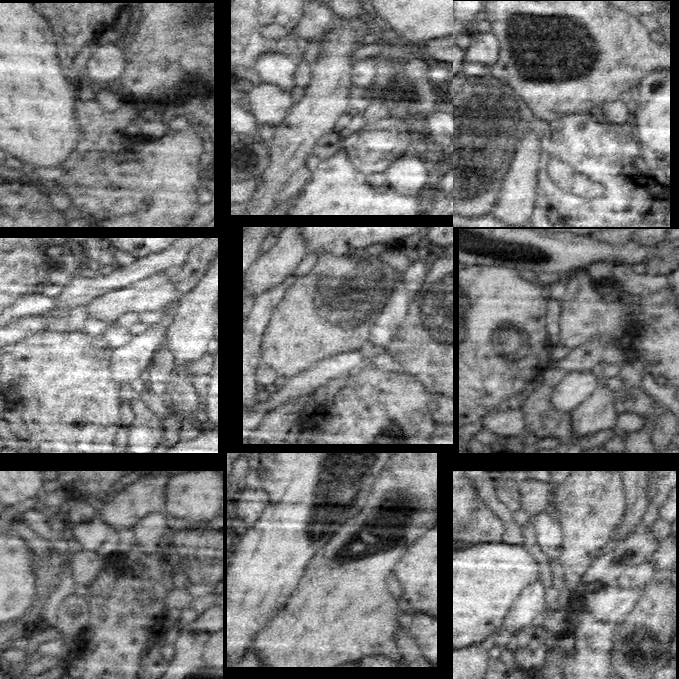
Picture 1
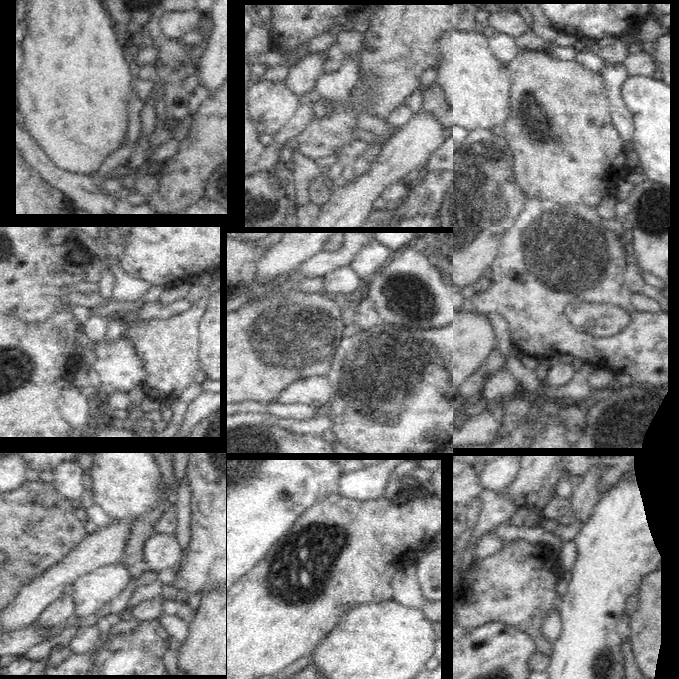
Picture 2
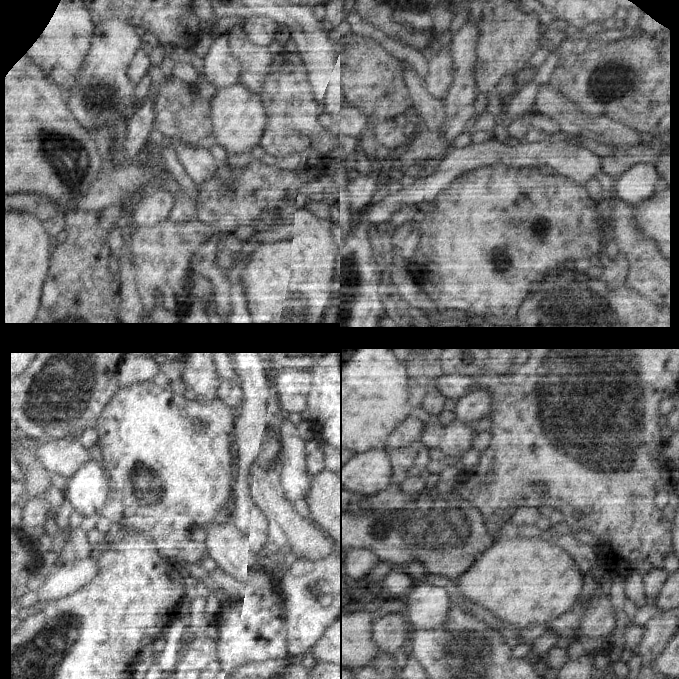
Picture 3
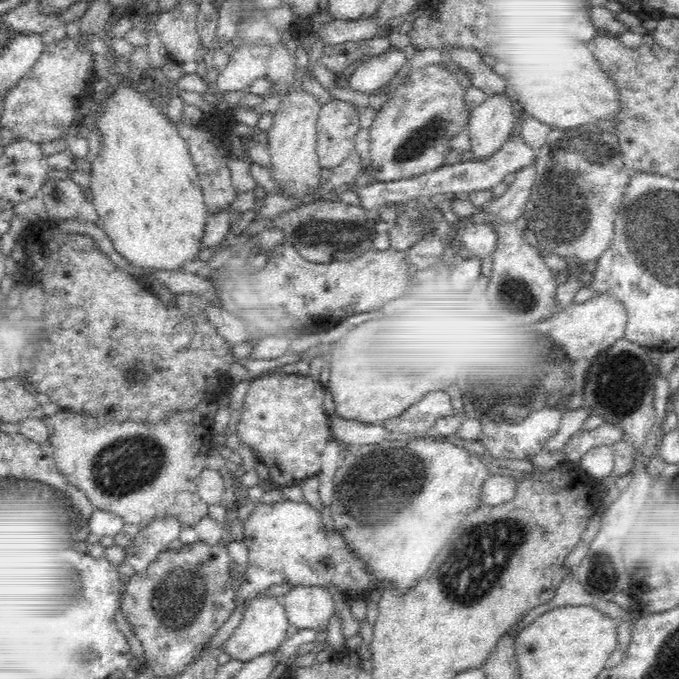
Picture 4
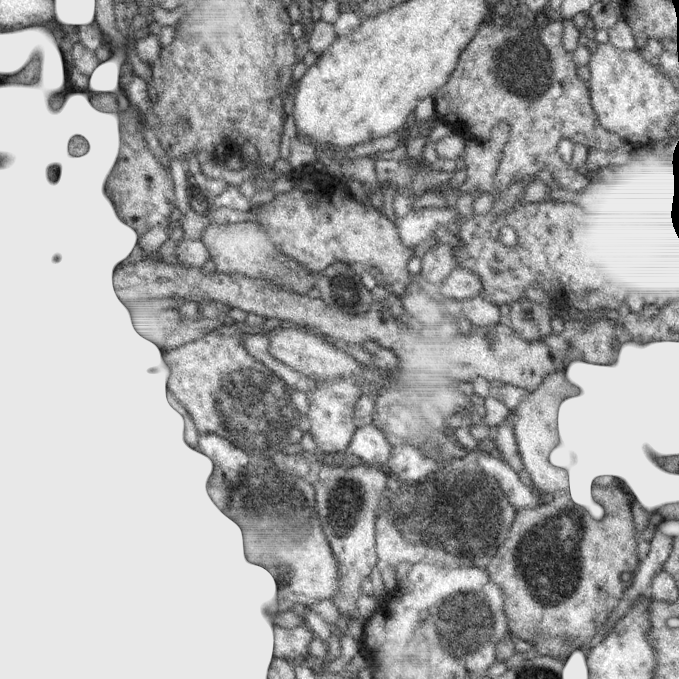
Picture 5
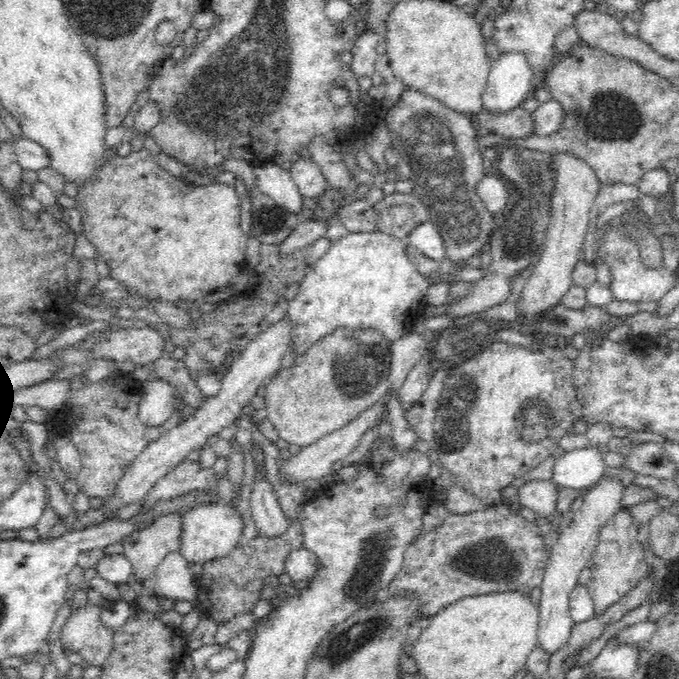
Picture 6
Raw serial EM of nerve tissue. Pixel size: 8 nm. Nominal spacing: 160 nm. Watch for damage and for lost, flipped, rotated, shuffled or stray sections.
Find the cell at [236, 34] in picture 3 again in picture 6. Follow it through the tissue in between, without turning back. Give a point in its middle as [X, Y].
[145, 550]

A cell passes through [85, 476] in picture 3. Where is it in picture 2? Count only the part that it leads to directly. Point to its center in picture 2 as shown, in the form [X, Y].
[499, 474]

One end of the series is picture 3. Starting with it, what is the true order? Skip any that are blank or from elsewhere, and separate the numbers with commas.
3, 6, 1, 5, 2, 4

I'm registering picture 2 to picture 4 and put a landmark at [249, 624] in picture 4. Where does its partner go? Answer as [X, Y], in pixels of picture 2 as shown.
[90, 564]

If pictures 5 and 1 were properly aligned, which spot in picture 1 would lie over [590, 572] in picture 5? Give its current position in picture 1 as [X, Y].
[563, 6]

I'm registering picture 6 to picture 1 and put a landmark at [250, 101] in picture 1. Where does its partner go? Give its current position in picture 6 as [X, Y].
[282, 166]

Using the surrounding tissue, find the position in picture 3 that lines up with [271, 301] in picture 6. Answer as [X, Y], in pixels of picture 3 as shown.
[390, 287]

